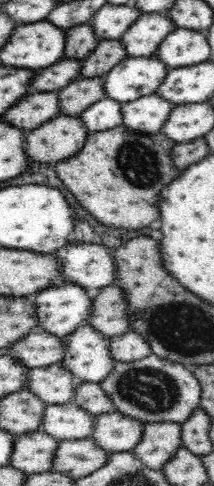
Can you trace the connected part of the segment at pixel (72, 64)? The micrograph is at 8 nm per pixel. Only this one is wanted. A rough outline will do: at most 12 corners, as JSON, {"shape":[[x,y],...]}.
{"shape":[[80,60],[34,70],[32,91],[60,91],[82,78]]}

